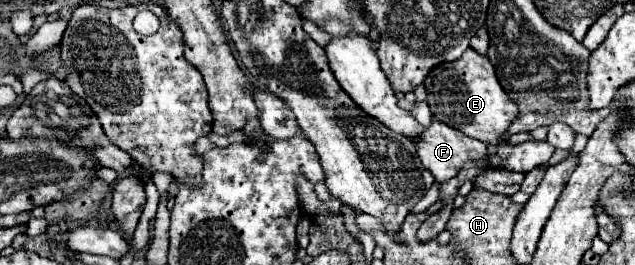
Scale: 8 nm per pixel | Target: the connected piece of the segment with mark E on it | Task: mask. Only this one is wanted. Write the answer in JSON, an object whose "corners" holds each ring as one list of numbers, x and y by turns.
{"corners":[[467,48,467,52,463,52,463,56,455,62,435,66,427,74,423,86,427,90,427,104,435,120,441,120,485,144,499,144,499,136,511,126,519,112,517,104,501,88,495,68,487,56,481,56,473,48]]}

